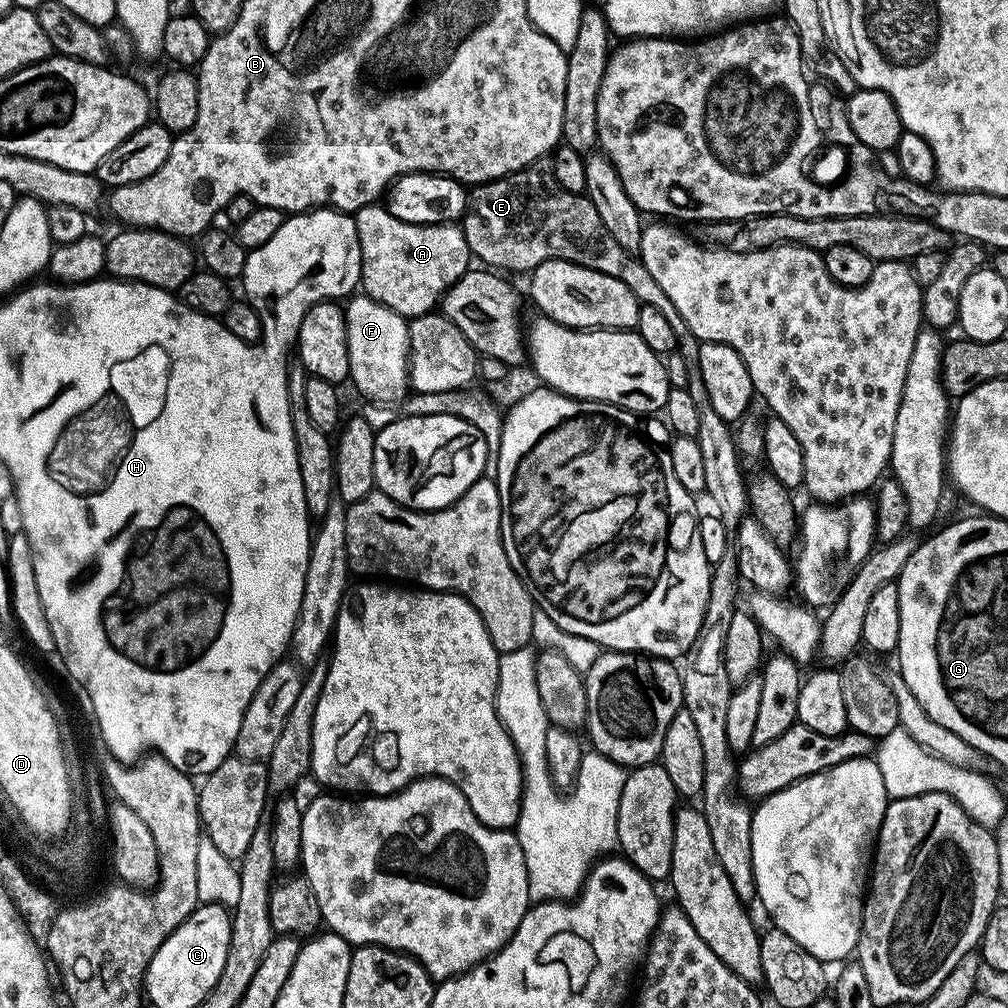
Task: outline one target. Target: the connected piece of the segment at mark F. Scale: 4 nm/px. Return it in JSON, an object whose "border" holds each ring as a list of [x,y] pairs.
{"border":[[[363,294],[353,295],[345,303],[344,317],[347,326],[347,353],[350,359],[349,381],[367,401],[383,405],[400,403],[410,392],[407,319]]]}

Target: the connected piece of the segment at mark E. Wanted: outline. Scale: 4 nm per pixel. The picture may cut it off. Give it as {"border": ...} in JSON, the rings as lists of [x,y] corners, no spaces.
{"border":[[[537,162],[497,180],[488,180],[471,189],[468,211],[462,221],[469,253],[481,265],[492,270],[531,274],[547,260],[565,260],[626,282],[641,305],[649,304],[670,321],[678,345],[678,355],[686,362],[687,393],[693,399],[698,414],[698,434],[695,436],[706,461],[704,492],[712,499],[715,515],[729,530],[739,528],[748,507],[748,484],[740,473],[741,457],[736,451],[736,437],[729,421],[718,418],[711,405],[701,370],[700,345],[702,341],[686,326],[686,318],[678,314],[674,302],[666,298],[662,286],[654,282],[650,270],[635,256],[624,252],[617,239],[606,230],[592,201],[579,192],[566,190],[554,178],[551,163]]]}

